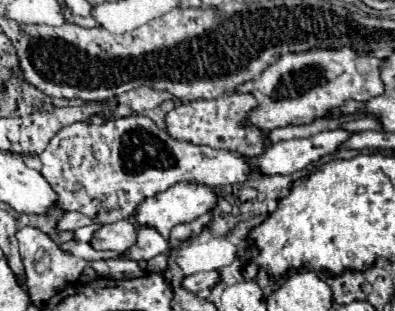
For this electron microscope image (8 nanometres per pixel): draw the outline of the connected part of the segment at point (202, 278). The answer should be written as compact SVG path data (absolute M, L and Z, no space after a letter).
M198 272L192 276L186 276L182 280L182 288L186 288L188 292L206 292L208 288L212 288L214 284L218 284L218 274L216 272Z

